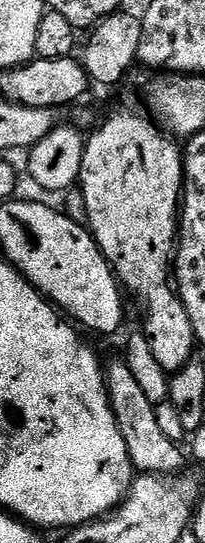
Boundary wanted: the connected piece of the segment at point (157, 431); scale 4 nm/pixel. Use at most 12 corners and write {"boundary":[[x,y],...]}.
{"boundary":[[125,359],[104,366],[111,411],[134,470],[177,475],[187,462]]}

